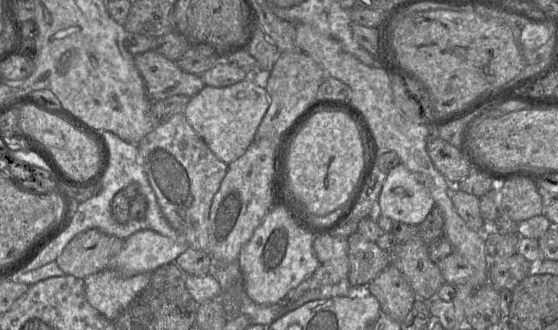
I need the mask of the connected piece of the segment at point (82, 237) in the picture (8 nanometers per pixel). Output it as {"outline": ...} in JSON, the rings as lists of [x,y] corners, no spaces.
{"outline":[[[88,229],[75,235],[55,262],[66,275],[84,279],[109,268],[111,260],[123,248],[124,241],[98,229]]]}

